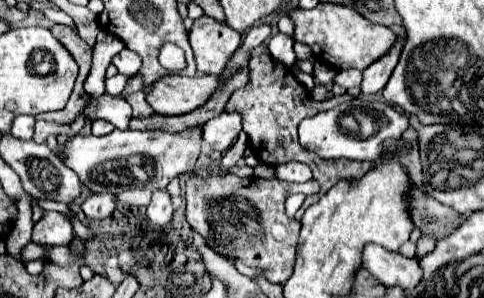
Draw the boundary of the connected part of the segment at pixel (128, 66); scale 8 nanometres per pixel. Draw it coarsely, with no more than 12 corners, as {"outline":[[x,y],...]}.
{"outline":[[129,48],[113,58],[117,70],[127,78],[139,74],[139,54]]}

